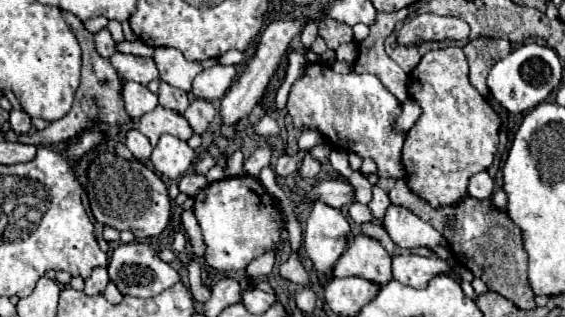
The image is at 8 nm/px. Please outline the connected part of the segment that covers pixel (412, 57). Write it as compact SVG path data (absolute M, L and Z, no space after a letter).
M407 18L403 21L399 21L390 36L385 40L385 51L406 72L406 74L410 74L414 68L416 68L416 64L420 62L420 58L422 58L422 54L426 52L426 50L430 49L439 49L445 48L448 46L458 46L463 47L467 43L459 43L459 41L450 41L443 40L436 42L422 42L422 44L418 45L418 48L404 48L404 46L393 46L396 42L397 34L399 30L402 28L404 22L406 22Z

